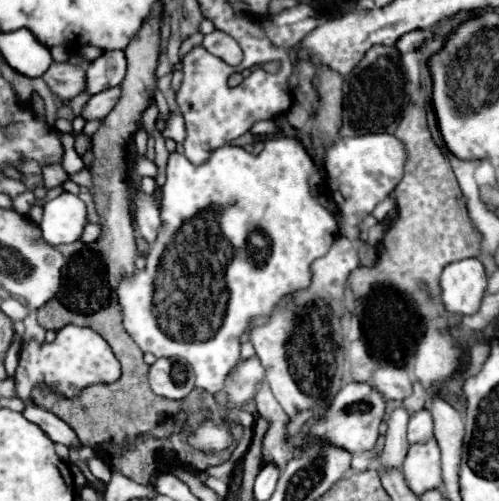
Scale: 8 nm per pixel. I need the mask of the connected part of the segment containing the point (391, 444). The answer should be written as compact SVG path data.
M394 409L390 421L388 421L388 433L386 433L386 445L380 455L382 469L392 471L400 469L406 453L408 453L408 439L406 439L406 425L408 425L408 413L404 409Z

